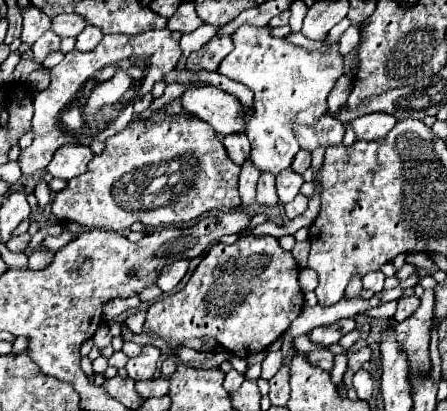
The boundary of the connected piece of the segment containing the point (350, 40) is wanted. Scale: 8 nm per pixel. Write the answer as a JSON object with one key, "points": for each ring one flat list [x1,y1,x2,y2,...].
{"points":[[351,25,346,32,342,34,342,38,340,38,340,50,342,50,344,56,359,44,359,28,360,25]]}

